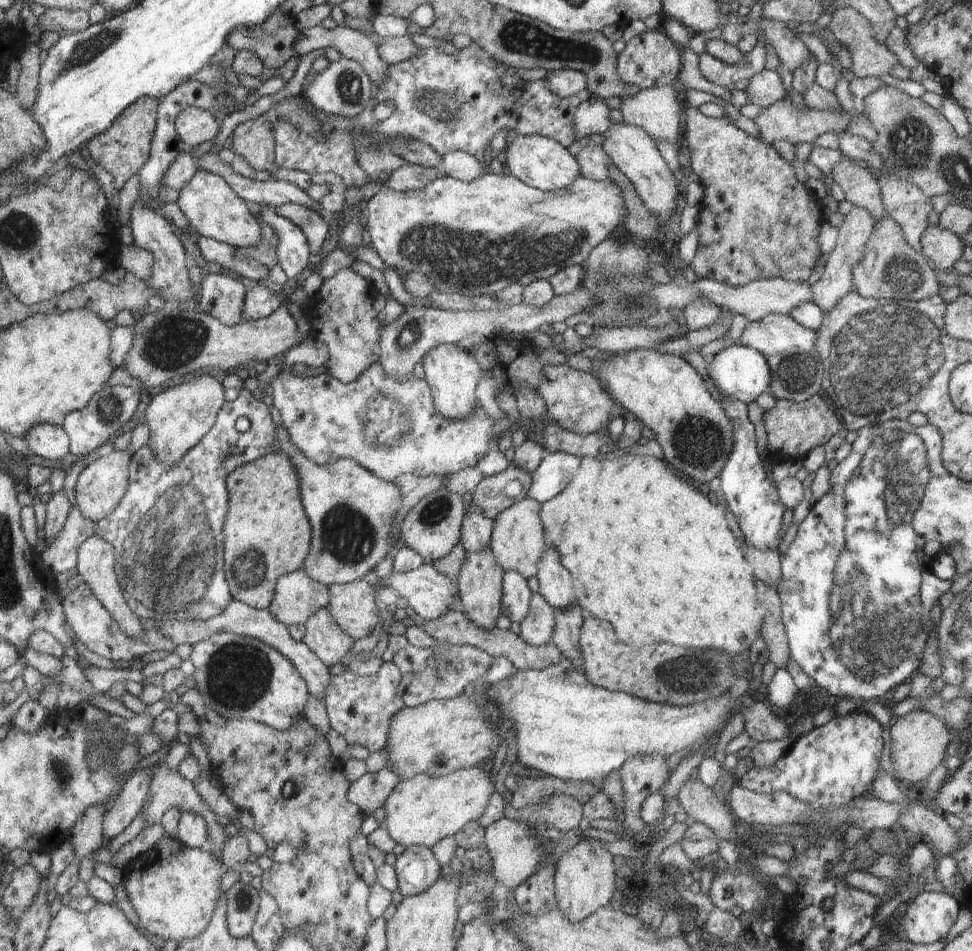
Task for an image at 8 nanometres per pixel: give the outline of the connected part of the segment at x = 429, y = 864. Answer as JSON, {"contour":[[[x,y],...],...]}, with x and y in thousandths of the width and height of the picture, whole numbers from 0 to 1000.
{"contour":[[[434,889],[418,891],[404,911],[409,935],[416,943],[437,937],[451,923],[454,915],[454,909],[444,895]]]}

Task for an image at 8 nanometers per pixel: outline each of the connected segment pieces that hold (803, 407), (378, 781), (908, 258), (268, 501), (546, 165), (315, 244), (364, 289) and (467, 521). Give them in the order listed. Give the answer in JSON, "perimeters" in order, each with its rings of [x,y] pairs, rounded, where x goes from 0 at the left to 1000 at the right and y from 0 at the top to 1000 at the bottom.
{"perimeters":[[[[847,408],[836,417],[825,423],[798,420],[797,427],[785,433],[784,444],[789,456],[789,479],[796,487],[824,486],[835,472],[847,469],[869,449],[866,431],[858,425]]],[[[395,807],[389,813],[376,813],[360,824],[358,841],[365,845],[376,859],[382,858],[385,852],[396,846],[410,821],[407,813],[399,807]]],[[[916,228],[900,233],[885,275],[877,281],[879,305],[892,314],[934,314],[948,317],[968,307],[968,299],[949,266],[943,266]]],[[[286,473],[283,476],[263,483],[260,487],[257,486],[246,490],[234,501],[233,509],[236,522],[236,533],[229,553],[229,563],[231,566],[231,577],[229,578],[229,584],[231,585],[231,607],[234,608],[234,613],[236,614],[236,619],[241,630],[262,640],[275,640],[282,631],[283,616],[286,607],[311,598],[313,588],[319,578],[320,553],[311,530],[308,498],[299,482],[294,476]]],[[[531,142],[527,149],[522,151],[520,161],[521,181],[525,181],[535,191],[559,201],[576,200],[578,197],[583,197],[597,184],[595,171],[584,157],[563,143]]],[[[302,213],[282,218],[282,221],[311,242],[318,254],[318,262],[321,267],[327,267],[331,263],[337,243],[336,229],[332,229],[329,224],[323,223],[317,218]]],[[[356,281],[332,294],[328,306],[319,313],[316,328],[310,329],[319,339],[320,354],[337,364],[337,391],[353,403],[364,402],[383,382],[390,381],[394,343],[383,324],[385,311],[383,299],[361,281]]],[[[486,531],[478,536],[474,549],[474,571],[479,579],[493,579],[503,574],[507,547]]]]}

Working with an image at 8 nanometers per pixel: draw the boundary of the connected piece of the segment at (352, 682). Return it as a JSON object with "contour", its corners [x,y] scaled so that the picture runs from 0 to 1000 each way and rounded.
{"contour":[[[403,696],[395,697],[384,710],[364,709],[359,706],[344,706],[332,734],[338,760],[358,784],[374,784],[381,792],[392,789],[398,779],[401,756],[416,743],[407,728],[412,719],[412,703]]]}

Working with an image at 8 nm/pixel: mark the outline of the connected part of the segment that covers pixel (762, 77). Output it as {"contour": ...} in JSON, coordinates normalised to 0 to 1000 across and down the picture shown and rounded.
{"contour":[[[786,73],[777,78],[764,96],[771,107],[782,114],[788,114],[802,104],[810,103],[802,79],[795,73]]]}

